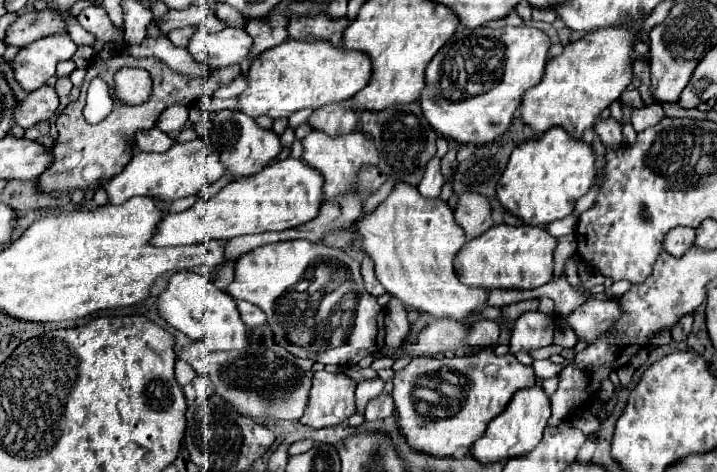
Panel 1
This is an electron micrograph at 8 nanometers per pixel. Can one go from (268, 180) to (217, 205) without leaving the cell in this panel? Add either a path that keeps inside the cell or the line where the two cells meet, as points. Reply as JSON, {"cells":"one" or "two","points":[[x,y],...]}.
{"cells":"one","points":[[244,205]]}

